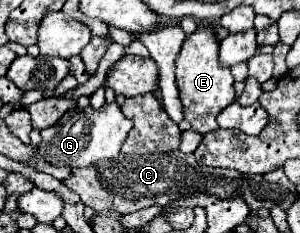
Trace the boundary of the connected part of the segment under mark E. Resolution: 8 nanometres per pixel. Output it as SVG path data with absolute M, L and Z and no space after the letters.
M202 26L184 40L182 50L176 58L176 84L180 100L184 104L184 120L192 124L192 130L202 136L218 130L216 116L236 100L236 92L230 70L218 66L218 40L214 38L212 28Z

